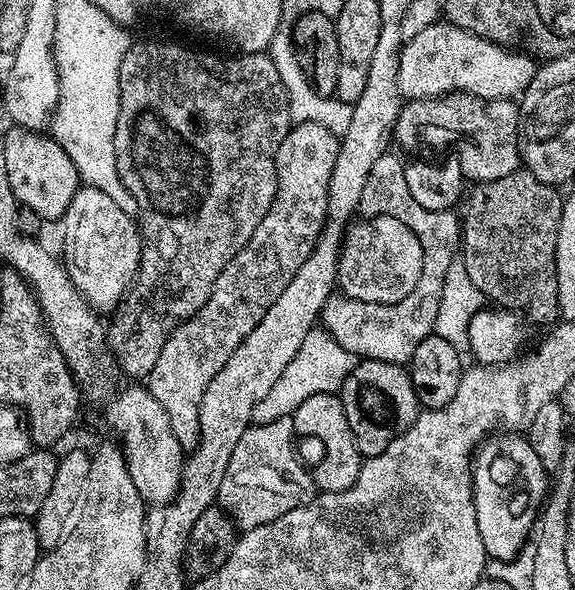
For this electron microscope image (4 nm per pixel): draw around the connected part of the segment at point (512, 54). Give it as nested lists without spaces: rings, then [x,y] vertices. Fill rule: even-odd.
[[[447,21],[422,29],[418,37],[400,48],[398,85],[405,100],[430,99],[453,93],[477,95],[483,99],[515,100],[536,75],[538,63],[533,56],[491,43]]]

